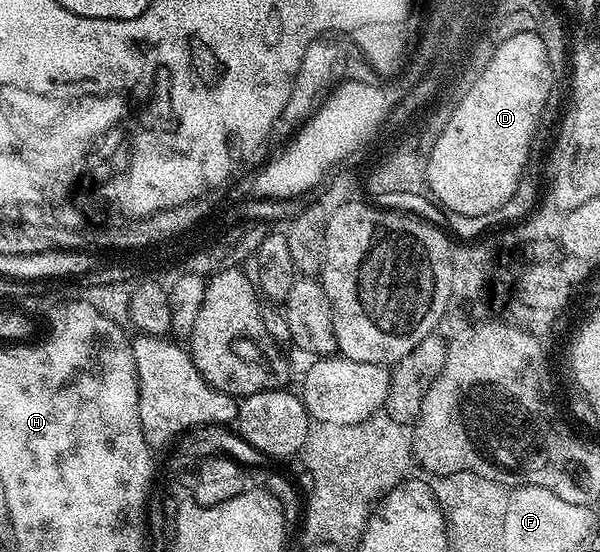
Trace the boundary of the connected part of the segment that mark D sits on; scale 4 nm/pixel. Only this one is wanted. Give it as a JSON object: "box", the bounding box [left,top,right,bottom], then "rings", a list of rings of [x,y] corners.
{"box":[426,32,552,215],"rings":[[[525,32],[501,42],[492,60],[478,71],[469,92],[456,104],[430,152],[426,153],[427,187],[430,195],[435,195],[447,207],[448,213],[485,215],[496,212],[513,198],[519,179],[526,172],[523,160],[532,159],[531,128],[535,128],[535,116],[540,116],[539,108],[546,112],[552,99],[551,60],[543,38],[535,32]]]}

